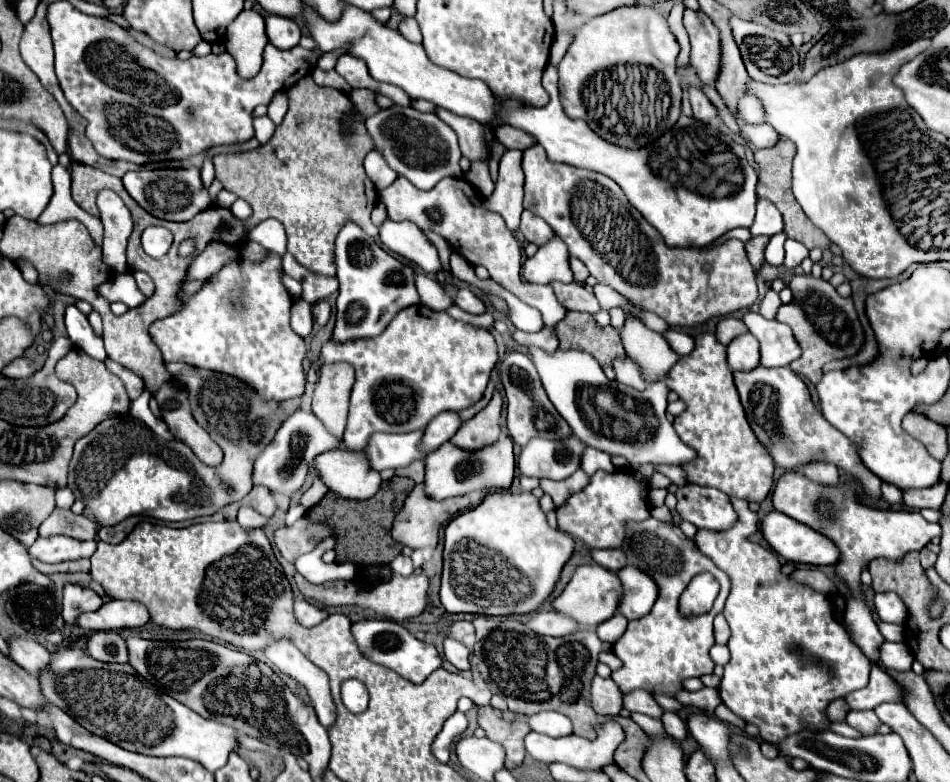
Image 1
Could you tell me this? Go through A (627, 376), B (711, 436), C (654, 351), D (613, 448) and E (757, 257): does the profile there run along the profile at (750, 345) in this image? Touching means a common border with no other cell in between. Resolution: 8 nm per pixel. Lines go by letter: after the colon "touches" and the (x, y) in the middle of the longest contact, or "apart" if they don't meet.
A: apart
B: touches (727, 361)
C: apart
D: apart
E: apart

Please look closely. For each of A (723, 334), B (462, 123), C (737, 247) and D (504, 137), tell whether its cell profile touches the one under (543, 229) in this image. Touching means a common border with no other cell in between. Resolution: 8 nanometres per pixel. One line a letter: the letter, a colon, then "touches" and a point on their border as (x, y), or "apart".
A: apart
B: apart
C: touches (541, 218)
D: apart

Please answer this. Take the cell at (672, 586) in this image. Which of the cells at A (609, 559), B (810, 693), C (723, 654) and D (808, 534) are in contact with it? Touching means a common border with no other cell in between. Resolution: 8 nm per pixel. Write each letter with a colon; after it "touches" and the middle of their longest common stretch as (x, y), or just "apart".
A: touches (626, 554)
B: touches (718, 567)
C: touches (710, 654)
D: apart

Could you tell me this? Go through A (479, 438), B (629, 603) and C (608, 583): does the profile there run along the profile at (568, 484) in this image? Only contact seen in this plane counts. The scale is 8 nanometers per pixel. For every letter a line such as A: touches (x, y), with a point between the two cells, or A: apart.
A: apart
B: apart
C: apart

